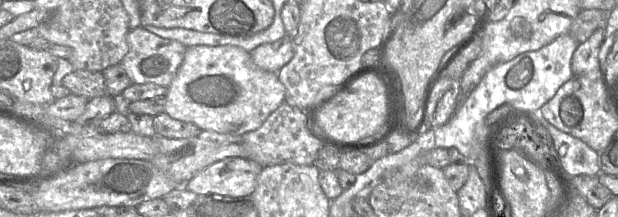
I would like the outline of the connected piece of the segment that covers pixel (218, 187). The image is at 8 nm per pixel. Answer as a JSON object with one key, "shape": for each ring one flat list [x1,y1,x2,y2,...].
{"shape":[[227,157,198,172,185,187,197,195,250,196,256,189,257,177,262,170,263,167,253,160]]}

